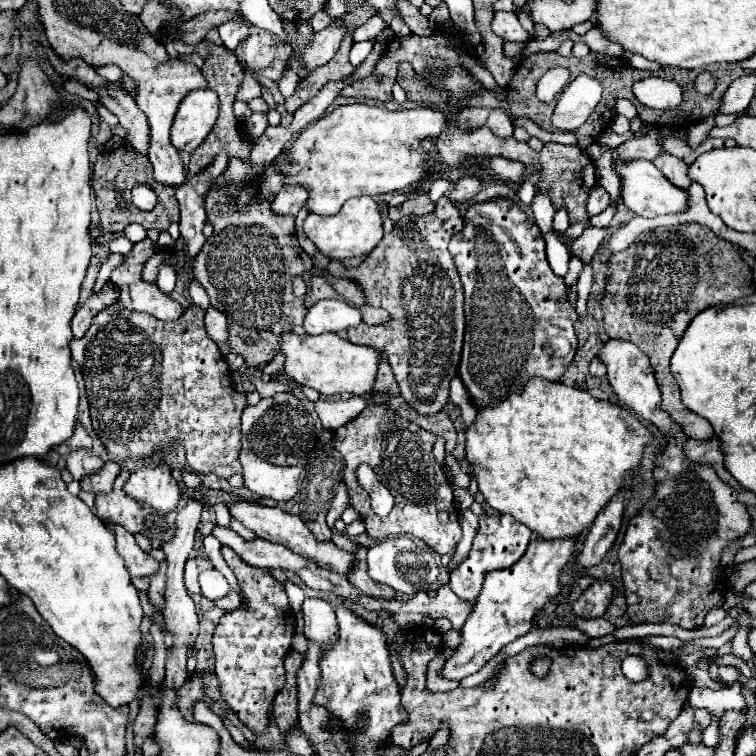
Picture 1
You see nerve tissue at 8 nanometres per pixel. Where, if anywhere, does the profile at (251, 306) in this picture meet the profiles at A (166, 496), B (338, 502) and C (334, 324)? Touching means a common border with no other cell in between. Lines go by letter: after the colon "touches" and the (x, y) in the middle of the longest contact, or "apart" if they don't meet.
A: apart
B: apart
C: touches (304, 316)

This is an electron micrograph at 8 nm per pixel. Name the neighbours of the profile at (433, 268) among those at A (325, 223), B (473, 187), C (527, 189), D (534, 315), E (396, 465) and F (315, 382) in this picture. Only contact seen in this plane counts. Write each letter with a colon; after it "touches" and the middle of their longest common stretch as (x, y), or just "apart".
A: touches (378, 242)
B: touches (451, 200)
C: apart
D: touches (463, 292)
E: touches (392, 373)
F: touches (372, 347)

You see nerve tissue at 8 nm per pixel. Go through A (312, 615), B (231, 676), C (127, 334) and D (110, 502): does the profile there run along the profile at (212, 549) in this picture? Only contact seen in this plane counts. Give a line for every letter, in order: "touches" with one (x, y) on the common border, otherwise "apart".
A: apart
B: touches (233, 574)
C: apart
D: apart

